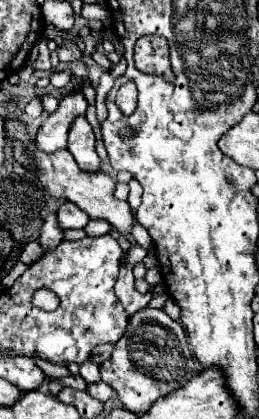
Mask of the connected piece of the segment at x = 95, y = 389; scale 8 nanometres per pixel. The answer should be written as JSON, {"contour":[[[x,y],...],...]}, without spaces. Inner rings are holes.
{"contour":[[[92,382],[92,384],[88,384],[88,394],[92,396],[92,398],[98,398],[100,402],[106,402],[106,400],[110,400],[110,396],[112,396],[112,388],[106,384],[106,382]]]}

